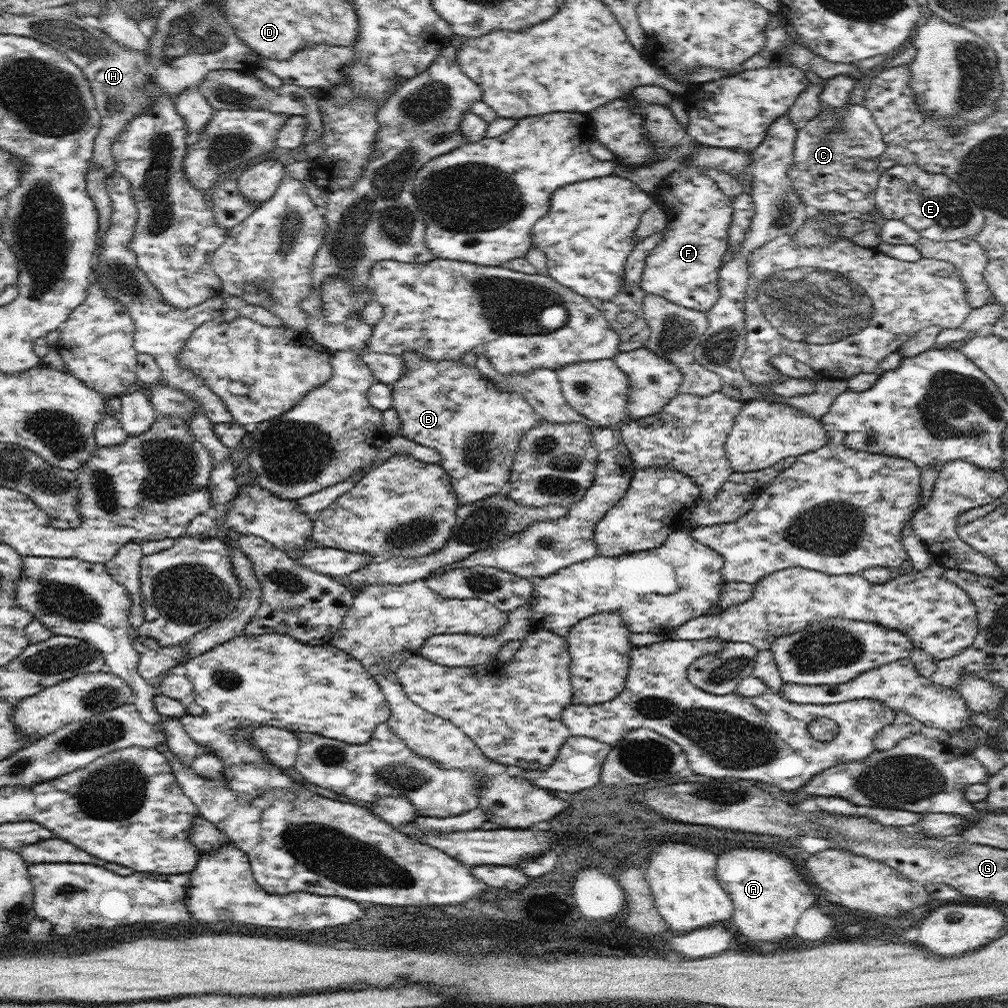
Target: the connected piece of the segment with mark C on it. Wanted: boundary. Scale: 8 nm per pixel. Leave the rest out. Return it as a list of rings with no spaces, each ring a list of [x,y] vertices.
[[[848,105],[841,110],[843,125],[837,127],[837,118],[832,111],[824,109],[817,117],[804,122],[798,127],[795,140],[795,159],[791,166],[789,177],[800,198],[807,206],[807,216],[812,217],[816,211],[832,211],[834,214],[845,212],[860,212],[876,216],[875,192],[882,172],[892,168],[894,161],[881,159],[878,170],[862,172],[856,168],[856,163],[869,158],[881,158],[887,144],[883,141],[883,134],[875,123],[872,113],[862,105]]]

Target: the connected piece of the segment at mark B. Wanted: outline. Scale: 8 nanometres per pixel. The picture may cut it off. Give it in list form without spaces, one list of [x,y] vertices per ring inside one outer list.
[[[416,351],[403,352],[401,357],[408,368],[402,378],[391,385],[391,407],[397,412],[401,424],[399,434],[439,452],[440,465],[450,477],[459,507],[504,491],[521,440],[539,424],[540,417],[530,403],[519,392],[501,391],[492,381],[480,376],[476,366],[466,366],[462,358],[432,362]]]

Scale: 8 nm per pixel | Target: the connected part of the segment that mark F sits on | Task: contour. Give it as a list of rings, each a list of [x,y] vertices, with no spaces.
[[[680,167],[661,179],[654,192],[657,194],[657,204],[668,214],[667,229],[662,240],[646,258],[641,287],[646,295],[662,296],[678,306],[692,308],[698,312],[709,312],[719,300],[719,271],[728,257],[728,230],[733,217],[733,202],[726,193],[718,188],[713,179],[713,173],[698,167]]]

